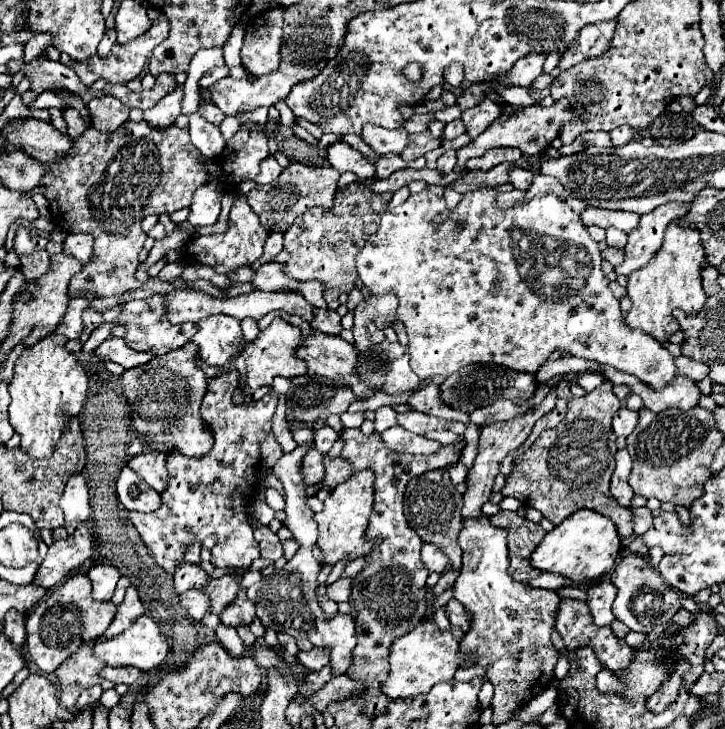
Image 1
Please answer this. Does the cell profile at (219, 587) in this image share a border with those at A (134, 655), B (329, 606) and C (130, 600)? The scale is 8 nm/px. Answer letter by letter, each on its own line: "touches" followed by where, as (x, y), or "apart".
A: apart
B: apart
C: apart

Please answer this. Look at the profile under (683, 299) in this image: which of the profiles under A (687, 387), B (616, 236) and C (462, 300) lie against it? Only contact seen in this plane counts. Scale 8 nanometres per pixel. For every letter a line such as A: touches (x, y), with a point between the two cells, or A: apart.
A: apart
B: apart
C: touches (640, 329)

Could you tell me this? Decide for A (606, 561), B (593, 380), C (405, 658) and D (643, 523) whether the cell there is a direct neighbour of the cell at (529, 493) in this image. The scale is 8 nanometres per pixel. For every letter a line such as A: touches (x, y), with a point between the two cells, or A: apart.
A: touches (598, 513)
B: touches (597, 386)
C: apart
D: touches (632, 521)

